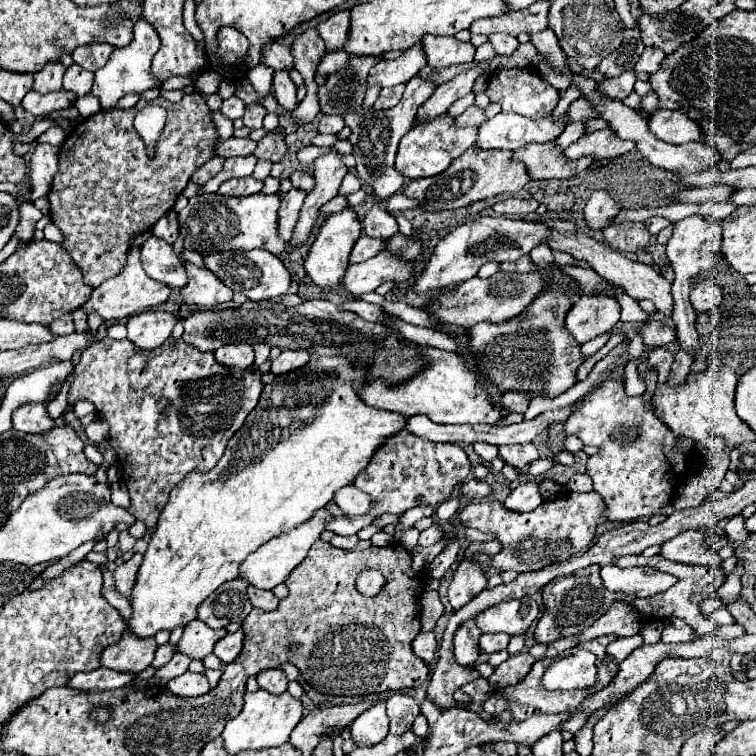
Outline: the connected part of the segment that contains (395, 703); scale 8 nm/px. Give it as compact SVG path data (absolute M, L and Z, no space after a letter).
M395 694L388 698L385 704L390 720L389 733L396 736L410 730L414 719L420 714L418 704L409 695Z

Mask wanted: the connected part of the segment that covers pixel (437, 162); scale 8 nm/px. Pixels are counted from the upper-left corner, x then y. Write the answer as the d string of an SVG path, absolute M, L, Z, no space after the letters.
M442 114L432 122L424 122L424 124L418 122L416 126L412 126L408 130L408 134L398 144L396 170L402 176L410 178L410 180L436 176L440 172L444 172L464 150L474 146L476 138L478 138L478 128L476 126L472 126L472 128L456 128L454 118L450 118L448 114Z

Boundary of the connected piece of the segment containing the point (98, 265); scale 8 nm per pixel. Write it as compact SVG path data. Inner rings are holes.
M198 92L184 96L182 102L178 104L172 104L158 96L150 102L140 100L134 108L128 110L118 110L118 108L100 110L98 114L86 118L82 124L78 124L72 130L72 134L62 144L58 174L54 176L48 200L50 200L50 218L62 230L64 248L70 252L72 260L82 270L84 282L88 282L88 286L96 288L106 278L116 276L116 272L124 268L130 240L136 234L150 230L158 218L162 218L168 210L172 210L176 198L186 188L192 172L200 168L208 158L212 158L212 144L216 144L216 140L218 132L210 120L210 108L206 106L204 98L200 98ZM148 104L162 106L168 112L166 128L158 140L154 160L146 156L146 146L132 124L134 116Z

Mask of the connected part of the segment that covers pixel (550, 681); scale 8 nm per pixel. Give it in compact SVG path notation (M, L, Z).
M578 650L568 658L554 660L554 664L544 674L546 688L576 690L590 688L596 684L596 656L588 650Z

